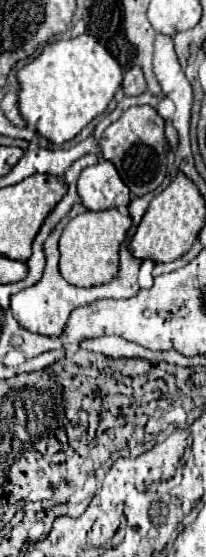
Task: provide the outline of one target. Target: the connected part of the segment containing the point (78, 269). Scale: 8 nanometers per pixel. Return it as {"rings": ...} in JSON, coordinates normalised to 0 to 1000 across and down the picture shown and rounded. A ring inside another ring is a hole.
{"rings":[[[495,377],[495,381],[408,381],[330,399],[291,427],[291,492],[350,513],[476,513],[553,503],[573,496],[573,449],[602,434],[641,391],[583,377]]]}

